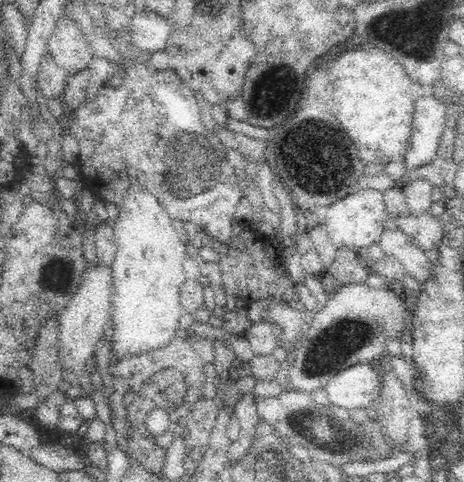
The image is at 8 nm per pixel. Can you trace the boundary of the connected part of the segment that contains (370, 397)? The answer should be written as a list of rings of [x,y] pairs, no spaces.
[[[358,364],[339,371],[321,393],[321,398],[330,398],[325,403],[342,408],[366,408],[378,396],[378,386],[382,386],[380,373],[370,364]]]

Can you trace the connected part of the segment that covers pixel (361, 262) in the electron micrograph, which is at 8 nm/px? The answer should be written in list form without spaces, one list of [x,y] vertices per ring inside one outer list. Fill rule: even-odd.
[[[342,246],[337,248],[335,260],[325,274],[335,278],[336,292],[340,287],[350,283],[364,283],[372,271],[371,259],[368,255]],[[338,284],[340,287],[337,288]]]

